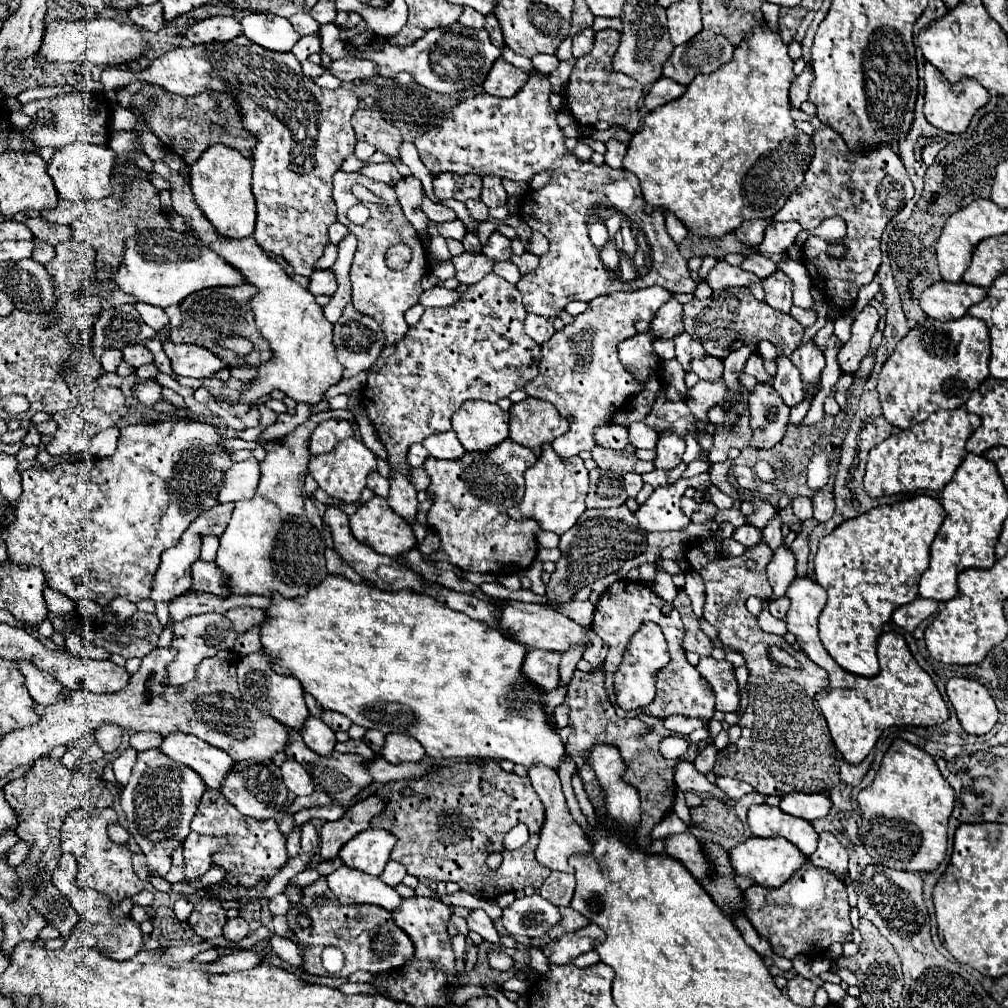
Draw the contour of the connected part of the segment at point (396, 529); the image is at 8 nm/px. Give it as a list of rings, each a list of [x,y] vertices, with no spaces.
[[[382,496],[360,504],[350,516],[350,528],[358,542],[368,544],[374,552],[400,556],[414,548],[414,532],[406,520],[394,514]]]

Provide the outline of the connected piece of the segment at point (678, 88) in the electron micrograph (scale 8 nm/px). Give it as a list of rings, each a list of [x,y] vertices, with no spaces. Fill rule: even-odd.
[[[658,78],[652,88],[648,90],[646,98],[644,98],[644,106],[648,110],[656,110],[672,100],[676,100],[678,96],[682,96],[686,92],[686,86],[670,80],[670,78]]]

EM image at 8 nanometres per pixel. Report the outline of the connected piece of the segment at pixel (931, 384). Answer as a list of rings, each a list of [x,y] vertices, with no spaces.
[[[970,314],[952,322],[938,322],[932,318],[924,318],[922,326],[912,328],[898,342],[896,350],[890,354],[890,358],[884,362],[878,374],[876,392],[880,394],[884,418],[892,426],[908,428],[916,422],[924,422],[938,408],[964,408],[966,398],[970,398],[974,386],[978,386],[978,382],[984,382],[990,376],[988,358],[990,358],[990,336],[984,320],[978,320]]]

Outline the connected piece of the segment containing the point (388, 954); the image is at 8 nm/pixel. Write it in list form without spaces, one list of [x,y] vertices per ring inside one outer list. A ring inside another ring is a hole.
[[[320,876],[312,886],[302,888],[302,902],[290,906],[288,914],[288,928],[296,934],[298,938],[298,948],[302,952],[302,970],[308,974],[318,974],[318,976],[330,976],[328,970],[322,966],[322,950],[328,946],[336,946],[344,952],[344,968],[334,974],[334,978],[348,978],[352,972],[364,970],[364,972],[372,972],[372,974],[380,974],[380,972],[390,972],[390,970],[398,970],[404,964],[412,962],[414,958],[414,942],[410,940],[410,936],[398,928],[392,920],[390,910],[384,910],[382,906],[374,906],[374,904],[350,904],[344,906],[338,902],[338,898],[332,894],[332,890],[326,884],[326,878]],[[324,894],[330,898],[326,910],[316,910],[314,906],[314,896]],[[302,910],[306,912],[306,916],[312,920],[312,928],[302,928],[298,924],[298,916],[302,914]]]

